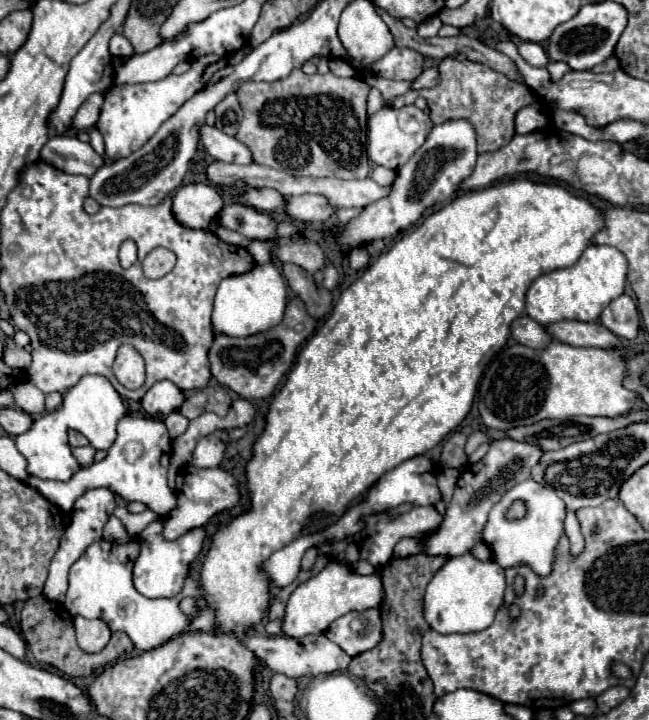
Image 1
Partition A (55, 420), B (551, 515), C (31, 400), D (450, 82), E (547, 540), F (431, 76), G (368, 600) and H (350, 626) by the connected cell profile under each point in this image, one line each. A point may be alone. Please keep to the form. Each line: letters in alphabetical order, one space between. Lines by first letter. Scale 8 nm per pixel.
A
B E
C
D
F
G
H

